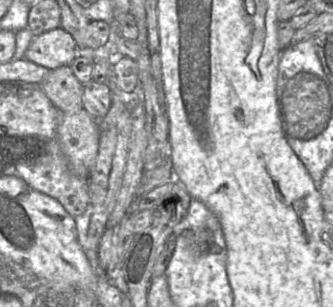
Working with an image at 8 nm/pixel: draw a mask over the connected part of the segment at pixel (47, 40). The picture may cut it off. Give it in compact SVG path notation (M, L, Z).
M56 28L34 36L25 58L47 70L53 70L69 66L79 53L74 38L64 29Z

